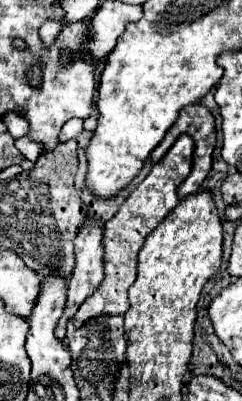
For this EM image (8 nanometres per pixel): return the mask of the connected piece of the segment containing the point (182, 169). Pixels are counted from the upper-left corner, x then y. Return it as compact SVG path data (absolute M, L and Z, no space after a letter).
M180 135L178 141L170 147L170 151L158 163L154 163L154 167L148 173L148 177L128 195L128 199L122 203L118 213L110 221L106 221L106 225L104 225L104 279L98 285L98 289L80 305L78 313L74 315L76 327L80 327L84 321L88 321L92 317L98 317L102 313L106 313L106 315L124 315L128 311L128 307L130 307L128 305L128 287L136 279L136 255L138 255L144 239L148 237L148 233L180 203L178 187L182 185L182 181L192 171L192 155L194 155L194 139L188 137L188 135Z

